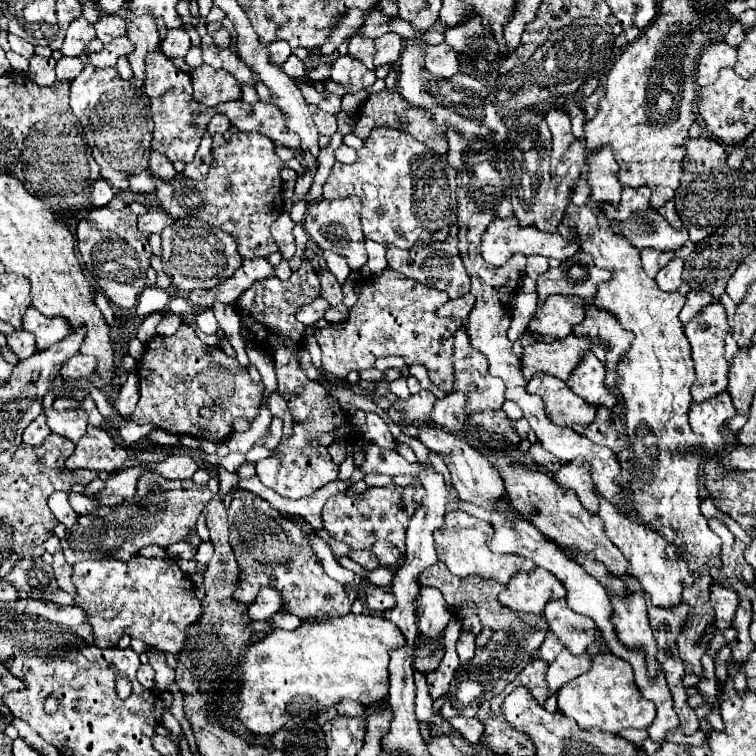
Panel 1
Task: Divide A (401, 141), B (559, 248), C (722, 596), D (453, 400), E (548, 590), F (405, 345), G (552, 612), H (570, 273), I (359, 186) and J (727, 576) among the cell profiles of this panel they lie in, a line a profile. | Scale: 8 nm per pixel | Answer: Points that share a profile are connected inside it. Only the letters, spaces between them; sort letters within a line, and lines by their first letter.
A I
B
C
D
E
F
G
H
J

